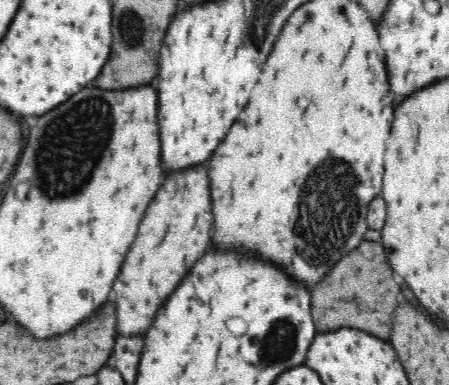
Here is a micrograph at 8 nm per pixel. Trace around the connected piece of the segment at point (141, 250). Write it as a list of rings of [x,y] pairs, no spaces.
[[[194,167],[176,175],[166,177],[162,183],[164,189],[158,191],[154,197],[154,205],[148,209],[148,215],[142,219],[138,237],[126,254],[122,269],[117,279],[113,282],[112,297],[115,302],[115,317],[118,317],[116,331],[124,337],[144,335],[156,319],[158,309],[166,299],[174,293],[178,283],[186,277],[190,267],[206,253],[210,245],[210,225],[212,225],[212,209],[210,209],[210,179],[204,167]]]

